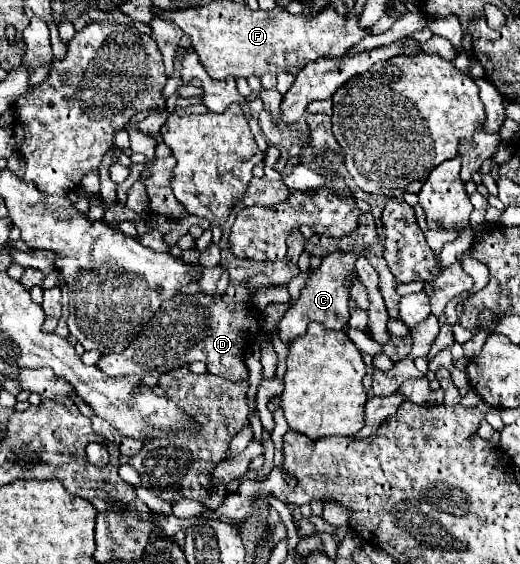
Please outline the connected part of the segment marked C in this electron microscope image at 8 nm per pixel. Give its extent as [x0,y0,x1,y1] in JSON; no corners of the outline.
[278,251,356,345]

